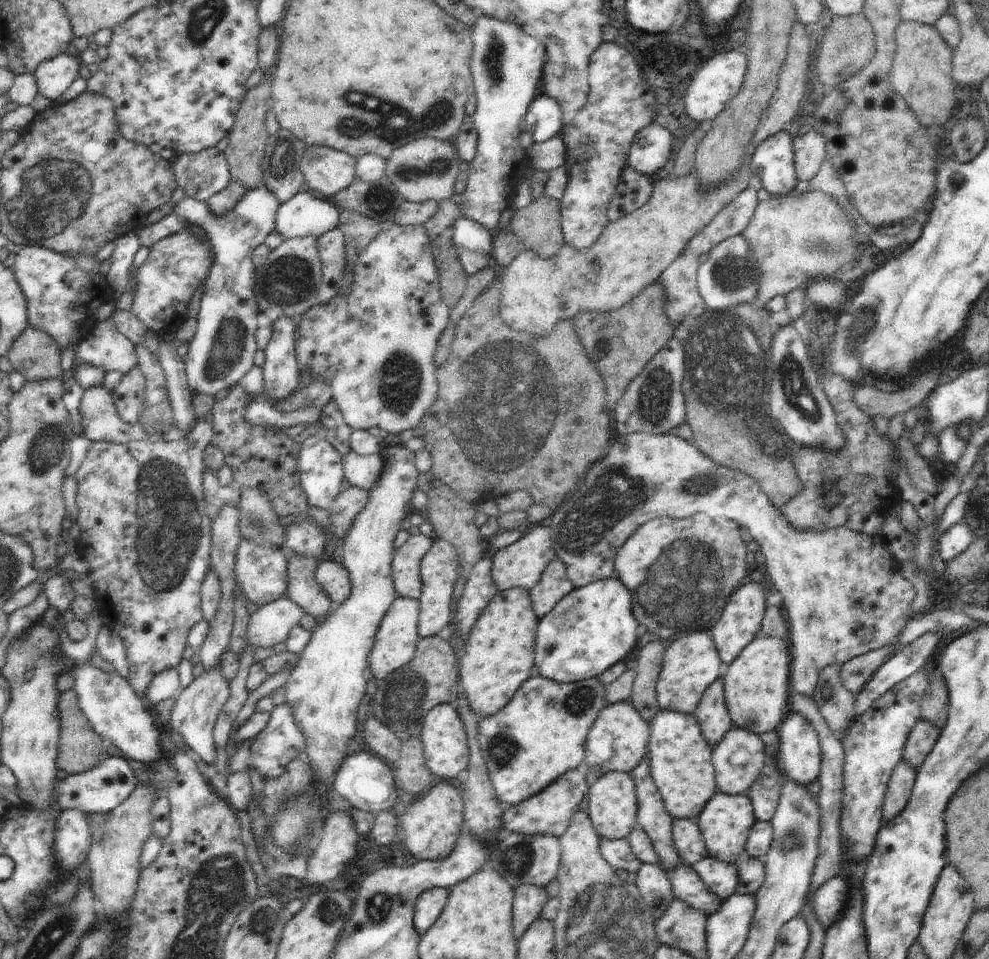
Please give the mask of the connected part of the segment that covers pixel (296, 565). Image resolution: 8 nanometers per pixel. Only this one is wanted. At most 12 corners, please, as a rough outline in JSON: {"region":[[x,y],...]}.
{"region":[[288,555],[287,596],[314,618],[331,611],[316,580],[324,557]]}

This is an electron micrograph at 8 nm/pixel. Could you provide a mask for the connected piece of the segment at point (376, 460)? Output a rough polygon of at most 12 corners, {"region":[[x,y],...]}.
{"region":[[383,453],[343,457],[351,486],[370,490],[382,474]]}

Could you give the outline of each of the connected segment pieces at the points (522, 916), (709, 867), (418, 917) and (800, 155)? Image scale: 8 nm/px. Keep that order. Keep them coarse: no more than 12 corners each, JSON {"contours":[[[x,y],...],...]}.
{"contours":[[[522,884],[513,900],[512,934],[524,936],[548,902],[545,887]],[[708,856],[694,866],[722,902],[738,886],[738,865]],[[434,887],[416,899],[414,926],[423,935],[438,920],[450,889]],[[812,127],[795,151],[798,182],[809,182],[826,159],[826,142]]]}

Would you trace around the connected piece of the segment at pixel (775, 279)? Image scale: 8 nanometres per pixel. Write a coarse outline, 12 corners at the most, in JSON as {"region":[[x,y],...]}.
{"region":[[820,190],[759,202],[742,236],[764,309],[862,246]]}

